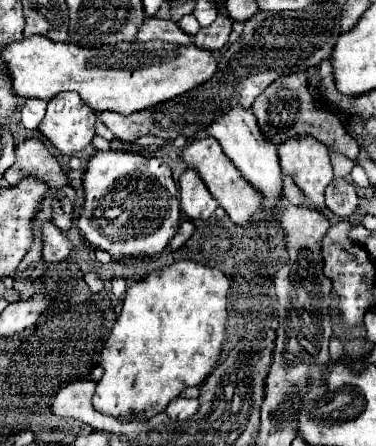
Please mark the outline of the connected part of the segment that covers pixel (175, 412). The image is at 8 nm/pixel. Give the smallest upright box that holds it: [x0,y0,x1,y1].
[166,397,198,421]

